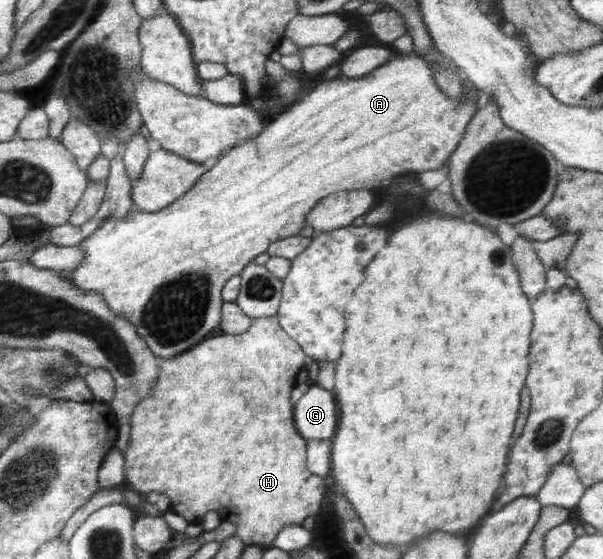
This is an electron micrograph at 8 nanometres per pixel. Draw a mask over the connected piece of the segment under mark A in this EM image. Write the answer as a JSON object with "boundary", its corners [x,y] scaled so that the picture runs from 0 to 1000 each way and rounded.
{"boundary":[[[653,95],[637,114],[594,140],[577,140],[564,134],[552,141],[527,145],[504,174],[498,174],[488,186],[471,193],[454,211],[443,216],[436,234],[423,247],[396,256],[376,274],[367,275],[362,290],[325,326],[318,338],[305,351],[294,354],[285,367],[259,379],[222,377],[212,381],[207,392],[196,388],[177,390],[148,424],[134,429],[128,440],[134,440],[141,451],[138,467],[119,483],[109,483],[114,497],[136,515],[136,521],[159,521],[174,530],[176,542],[187,551],[202,569],[216,572],[227,583],[227,592],[235,606],[240,606],[254,633],[269,642],[285,642],[312,628],[312,623],[325,619],[338,608],[342,597],[348,597],[365,576],[370,574],[370,551],[373,537],[370,519],[381,501],[403,487],[408,474],[420,467],[428,454],[441,451],[453,433],[468,429],[479,420],[494,420],[506,406],[509,383],[524,369],[524,363],[544,351],[567,340],[594,340],[595,336],[614,338],[635,327],[650,324],[653,315],[673,308],[703,308],[726,304],[751,268],[760,261],[769,243],[773,227],[789,200],[793,177],[784,165],[768,165],[761,174],[741,174],[721,145],[718,118],[705,109],[703,102],[682,95]]]}

